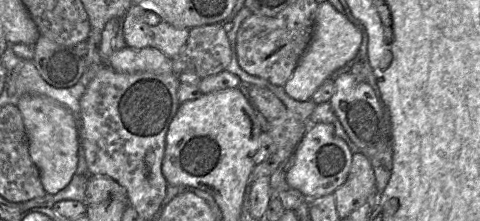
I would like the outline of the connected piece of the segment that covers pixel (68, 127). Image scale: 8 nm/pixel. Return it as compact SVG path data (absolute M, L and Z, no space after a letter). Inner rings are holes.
M23 95L16 107L22 115L30 157L39 169L42 186L46 193L55 194L66 187L76 173L78 130L74 116L65 106L46 96Z

